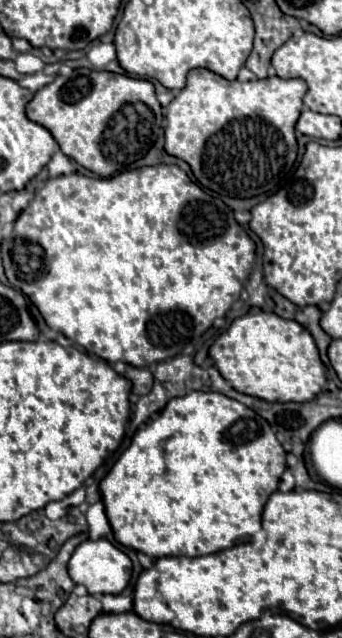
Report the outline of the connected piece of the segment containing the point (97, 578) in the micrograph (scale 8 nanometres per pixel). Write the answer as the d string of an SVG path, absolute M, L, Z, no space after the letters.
M96 539L96 541L84 541L76 547L68 561L68 573L70 579L78 585L84 585L90 595L104 595L104 593L120 593L130 579L130 569L132 563L126 553L122 553L118 547L114 547L106 539Z

